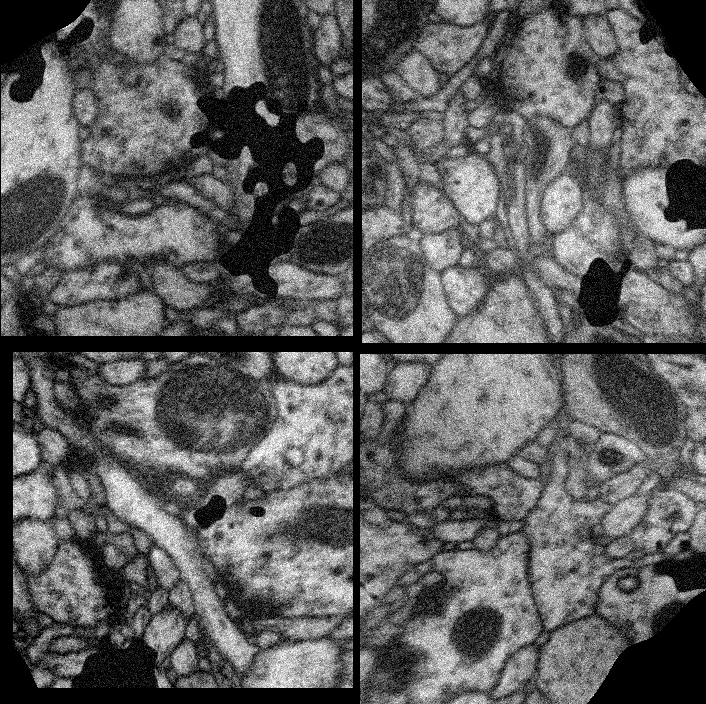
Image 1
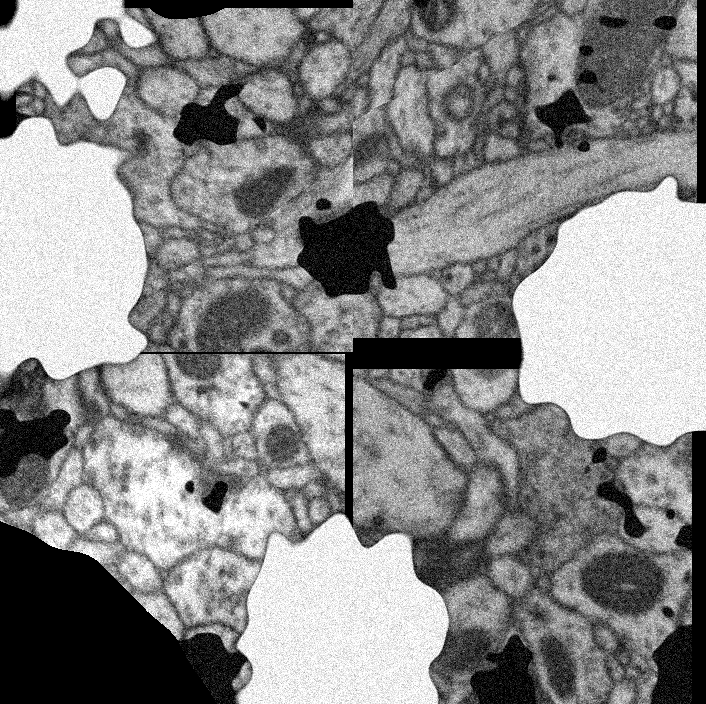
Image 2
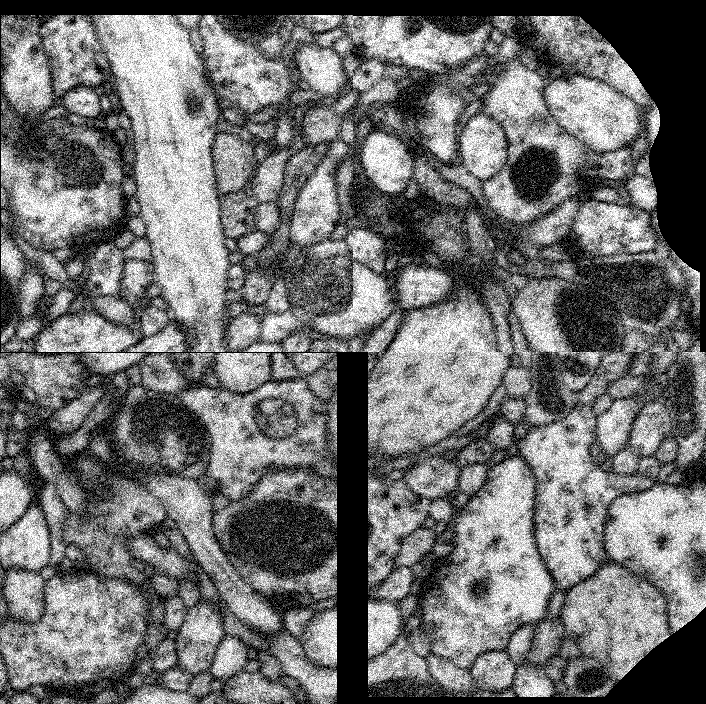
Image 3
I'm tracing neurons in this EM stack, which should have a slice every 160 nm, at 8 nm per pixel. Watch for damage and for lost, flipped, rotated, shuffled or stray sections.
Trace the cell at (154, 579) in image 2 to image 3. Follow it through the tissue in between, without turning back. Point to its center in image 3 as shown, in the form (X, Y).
(548, 639)

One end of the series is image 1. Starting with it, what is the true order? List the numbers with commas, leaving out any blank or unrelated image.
1, 3, 2

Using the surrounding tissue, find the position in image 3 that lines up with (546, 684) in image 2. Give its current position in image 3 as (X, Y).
(633, 256)

